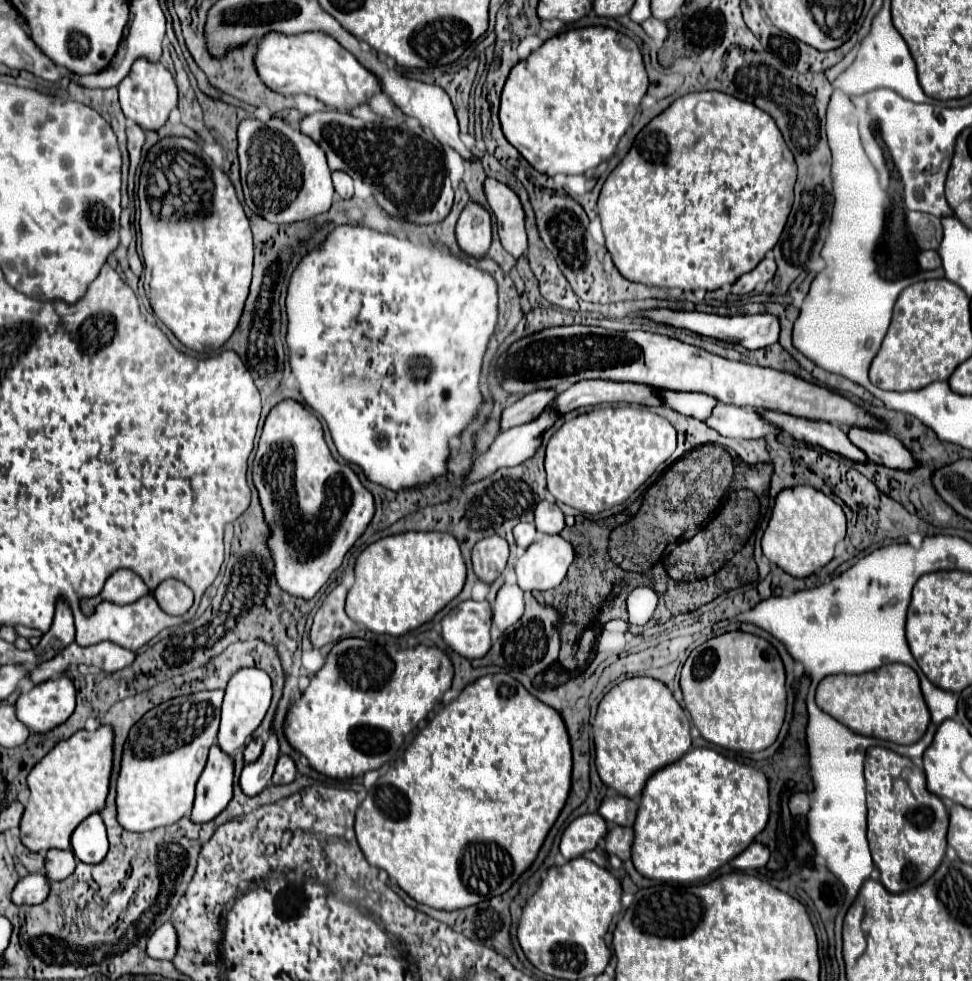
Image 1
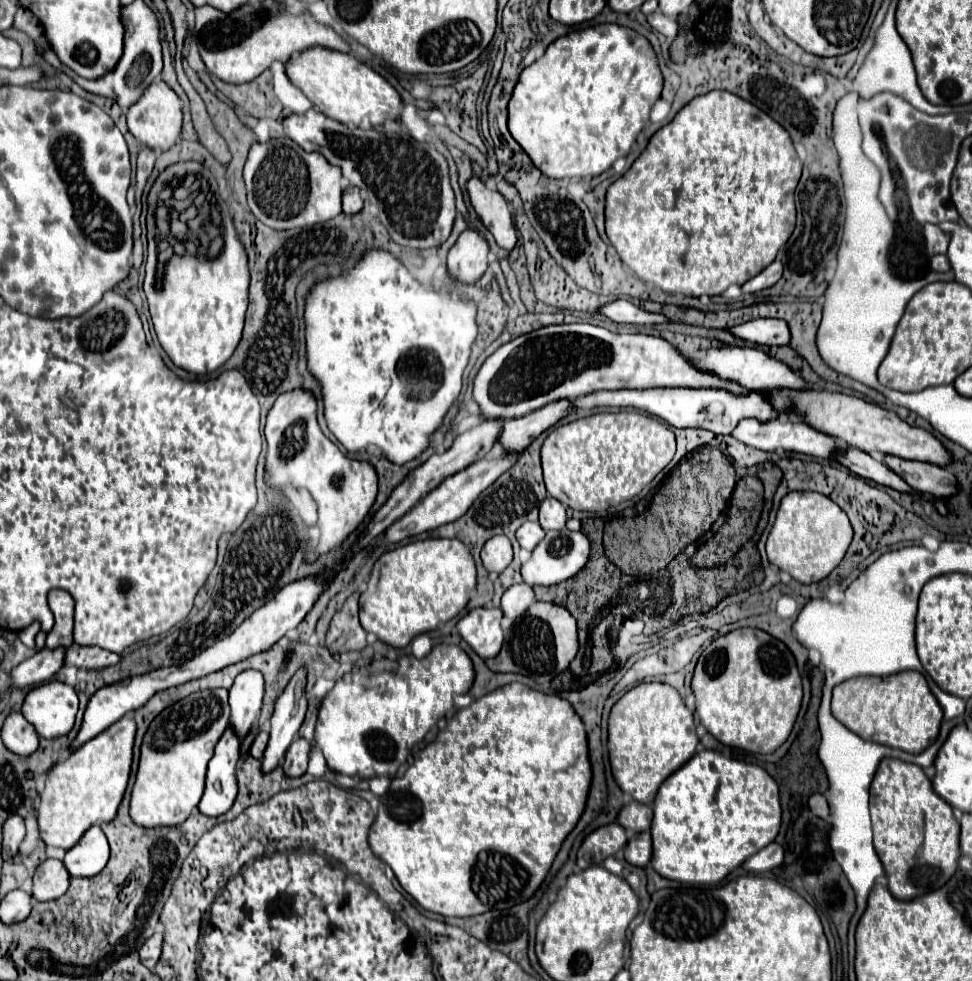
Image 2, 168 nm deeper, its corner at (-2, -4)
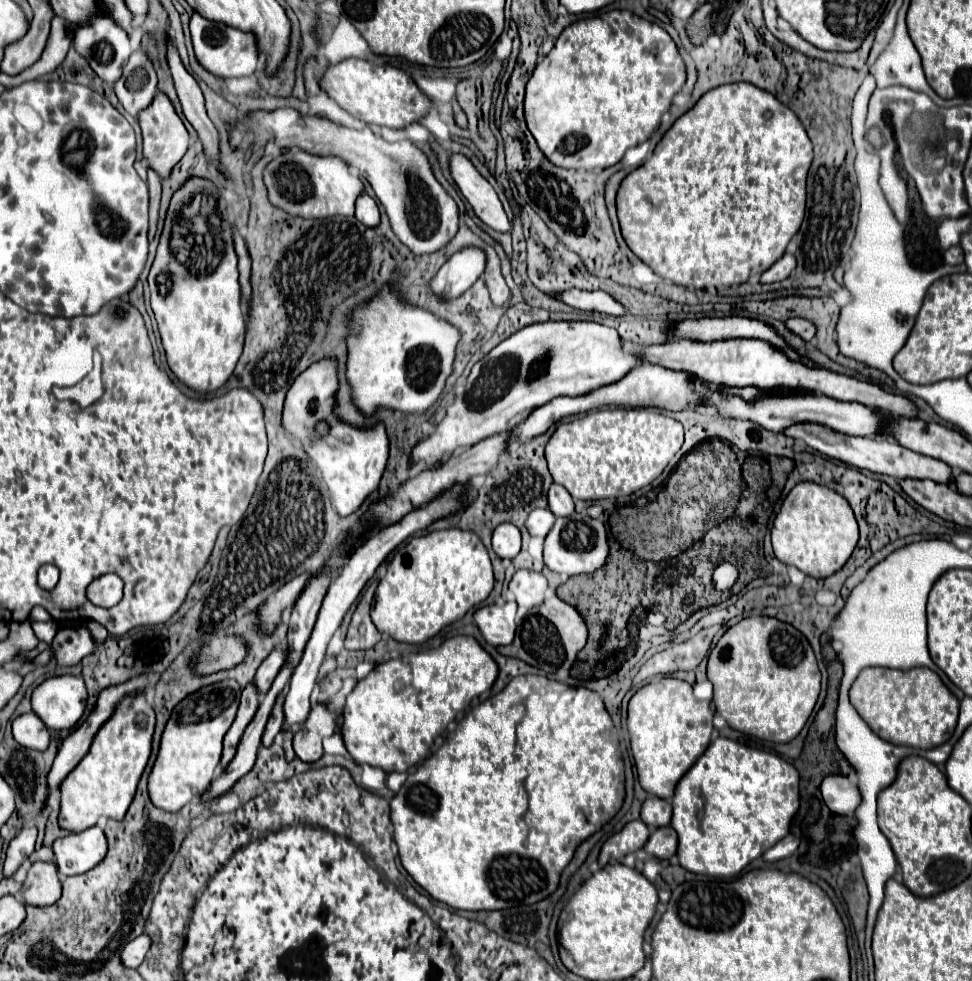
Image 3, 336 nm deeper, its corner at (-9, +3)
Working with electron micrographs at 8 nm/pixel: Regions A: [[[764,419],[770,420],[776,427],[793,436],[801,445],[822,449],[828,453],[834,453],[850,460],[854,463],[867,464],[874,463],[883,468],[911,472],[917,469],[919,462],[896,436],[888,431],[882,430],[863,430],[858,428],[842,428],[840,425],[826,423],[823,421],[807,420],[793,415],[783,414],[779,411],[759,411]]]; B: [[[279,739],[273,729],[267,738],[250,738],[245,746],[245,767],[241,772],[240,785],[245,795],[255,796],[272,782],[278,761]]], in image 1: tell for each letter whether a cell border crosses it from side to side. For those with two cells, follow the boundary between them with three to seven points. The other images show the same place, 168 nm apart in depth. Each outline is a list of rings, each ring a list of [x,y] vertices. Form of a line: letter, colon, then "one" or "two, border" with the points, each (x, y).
A: two, border (848, 430), (848, 438), (867, 455), (870, 461)
B: two, border (265, 739), (257, 758), (246, 764)

